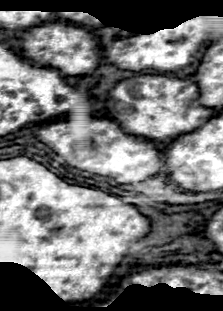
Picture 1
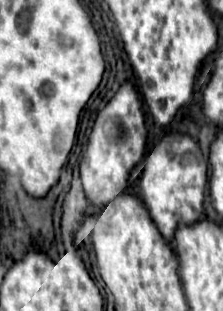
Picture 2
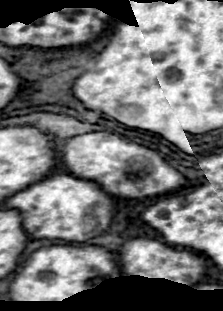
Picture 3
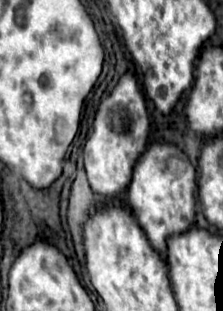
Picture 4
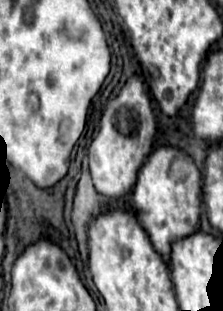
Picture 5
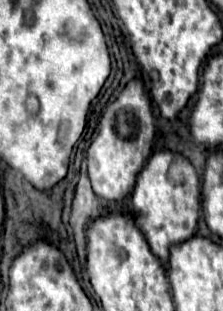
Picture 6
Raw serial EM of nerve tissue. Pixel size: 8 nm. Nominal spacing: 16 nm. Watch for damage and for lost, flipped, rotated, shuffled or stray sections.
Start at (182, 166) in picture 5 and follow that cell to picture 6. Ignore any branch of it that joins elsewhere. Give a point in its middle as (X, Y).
(166, 201)

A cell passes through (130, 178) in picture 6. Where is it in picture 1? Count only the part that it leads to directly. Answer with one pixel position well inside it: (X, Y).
(99, 144)

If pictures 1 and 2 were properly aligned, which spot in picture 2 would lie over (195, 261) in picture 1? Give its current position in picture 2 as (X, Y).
(4, 242)

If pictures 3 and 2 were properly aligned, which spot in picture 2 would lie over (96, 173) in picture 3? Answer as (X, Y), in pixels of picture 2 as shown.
(121, 173)

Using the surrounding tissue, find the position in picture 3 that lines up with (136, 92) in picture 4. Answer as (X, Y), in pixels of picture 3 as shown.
(163, 188)

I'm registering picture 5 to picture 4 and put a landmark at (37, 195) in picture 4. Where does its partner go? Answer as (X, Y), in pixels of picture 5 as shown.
(41, 194)

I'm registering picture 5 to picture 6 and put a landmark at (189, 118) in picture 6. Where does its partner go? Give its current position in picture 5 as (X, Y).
(189, 115)

